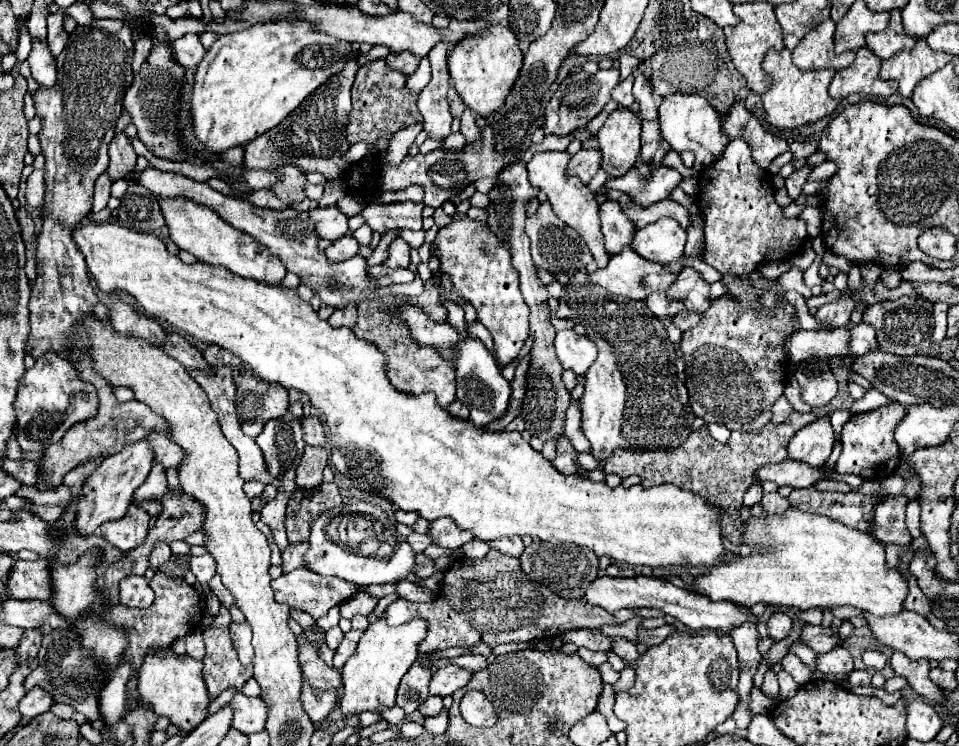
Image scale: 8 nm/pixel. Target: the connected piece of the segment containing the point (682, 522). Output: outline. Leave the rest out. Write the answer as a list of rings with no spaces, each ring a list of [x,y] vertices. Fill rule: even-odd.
[[[110,222],[78,226],[76,232],[74,232],[74,240],[80,246],[80,252],[86,258],[86,266],[92,272],[92,276],[96,278],[96,282],[98,282],[98,286],[100,286],[102,292],[124,290],[124,292],[132,294],[142,304],[142,308],[146,310],[146,314],[154,316],[162,324],[172,324],[180,332],[184,332],[184,334],[188,334],[188,336],[192,336],[196,340],[202,340],[202,342],[208,342],[208,344],[218,344],[218,346],[230,350],[232,354],[240,356],[242,362],[250,364],[252,370],[262,380],[278,382],[284,388],[294,388],[294,390],[300,390],[300,392],[308,394],[312,406],[318,408],[318,410],[322,410],[322,414],[326,416],[326,426],[330,430],[330,440],[328,442],[330,442],[330,462],[332,462],[332,466],[336,468],[336,472],[340,472],[346,478],[350,478],[352,484],[358,490],[366,490],[366,492],[372,492],[376,496],[382,496],[388,502],[392,502],[396,508],[400,508],[404,512],[416,512],[418,516],[426,518],[428,522],[432,522],[436,518],[442,518],[442,516],[450,516],[458,528],[468,530],[468,532],[474,534],[474,538],[486,540],[486,542],[488,540],[496,540],[496,538],[504,538],[504,536],[514,536],[514,534],[516,536],[530,534],[532,538],[540,538],[542,542],[552,542],[552,544],[572,542],[572,544],[578,544],[578,546],[586,546],[598,558],[600,556],[608,556],[614,562],[644,564],[644,566],[650,566],[650,568],[658,568],[658,566],[700,566],[700,568],[708,568],[708,566],[714,566],[718,560],[722,560],[722,556],[726,552],[724,546],[722,546],[722,542],[720,542],[722,540],[722,536],[720,536],[720,524],[718,524],[720,510],[706,506],[704,500],[700,500],[690,490],[682,490],[682,488],[676,488],[672,484],[654,486],[650,490],[642,488],[640,484],[636,484],[632,488],[624,488],[624,486],[610,488],[606,482],[592,482],[590,478],[564,476],[564,474],[560,474],[554,468],[554,464],[550,460],[546,460],[540,452],[532,450],[532,446],[528,442],[524,442],[524,438],[520,436],[520,432],[506,432],[506,430],[504,432],[488,432],[488,430],[476,428],[470,420],[458,420],[458,418],[450,416],[444,408],[440,408],[436,404],[432,392],[426,392],[426,394],[420,394],[420,396],[410,396],[410,394],[398,392],[390,384],[390,380],[386,376],[386,360],[384,360],[384,354],[376,348],[376,344],[372,344],[372,342],[368,344],[366,340],[358,338],[350,328],[332,328],[326,320],[320,320],[318,314],[312,310],[310,302],[306,302],[306,300],[302,300],[298,296],[296,288],[286,288],[282,284],[270,286],[270,284],[264,284],[264,282],[252,280],[252,278],[240,278],[240,276],[228,272],[226,268],[208,266],[208,264],[202,264],[202,262],[184,264],[178,256],[168,254],[164,242],[158,236],[140,234],[140,232],[134,232],[134,230],[122,228],[118,224],[110,224]]]

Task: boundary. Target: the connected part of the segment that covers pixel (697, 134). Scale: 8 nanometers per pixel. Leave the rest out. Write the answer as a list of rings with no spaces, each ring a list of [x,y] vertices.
[[[670,94],[662,100],[660,104],[660,130],[662,138],[676,150],[692,150],[696,154],[696,164],[694,168],[700,170],[714,160],[718,160],[724,154],[724,148],[728,146],[730,138],[722,132],[722,118],[720,114],[712,108],[712,104],[698,96],[698,94]]]

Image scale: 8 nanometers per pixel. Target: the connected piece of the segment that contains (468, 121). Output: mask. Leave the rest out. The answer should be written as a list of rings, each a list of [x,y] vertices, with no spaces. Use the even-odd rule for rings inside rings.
[[[464,112],[460,120],[462,120],[462,122],[460,122],[460,132],[462,132],[462,136],[464,136],[470,144],[474,144],[476,140],[480,140],[480,128],[476,126],[476,114],[474,114],[474,112]]]

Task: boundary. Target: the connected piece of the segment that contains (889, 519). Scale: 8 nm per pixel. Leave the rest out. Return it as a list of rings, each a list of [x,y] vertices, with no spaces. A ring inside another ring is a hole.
[[[894,496],[876,506],[872,534],[880,542],[898,544],[898,546],[908,546],[912,542],[912,536],[904,524],[906,504],[908,500],[904,496]]]

